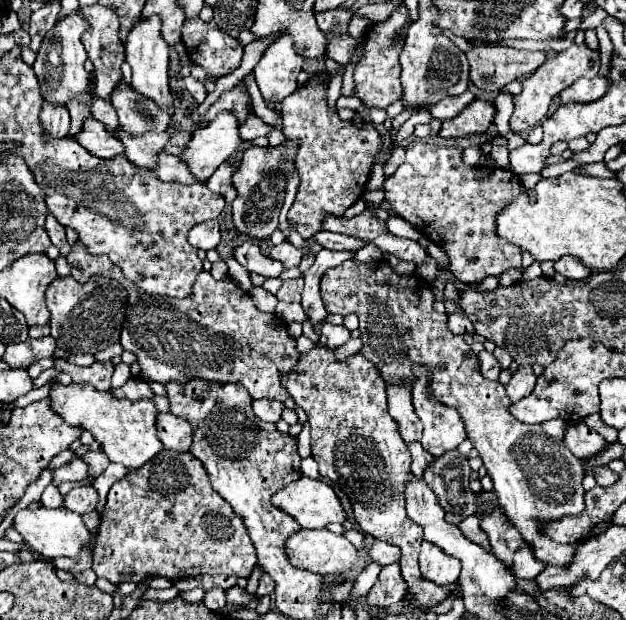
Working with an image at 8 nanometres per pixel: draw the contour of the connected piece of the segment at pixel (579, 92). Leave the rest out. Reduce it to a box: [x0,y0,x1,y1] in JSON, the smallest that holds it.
[560,76,608,104]

